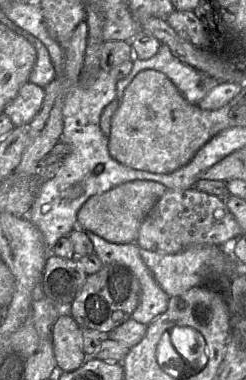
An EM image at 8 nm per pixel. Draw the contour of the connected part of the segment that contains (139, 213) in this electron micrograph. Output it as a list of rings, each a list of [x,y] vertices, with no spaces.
[[[133,180],[89,197],[77,213],[77,226],[113,243],[136,243],[139,227],[167,188],[155,181]]]

